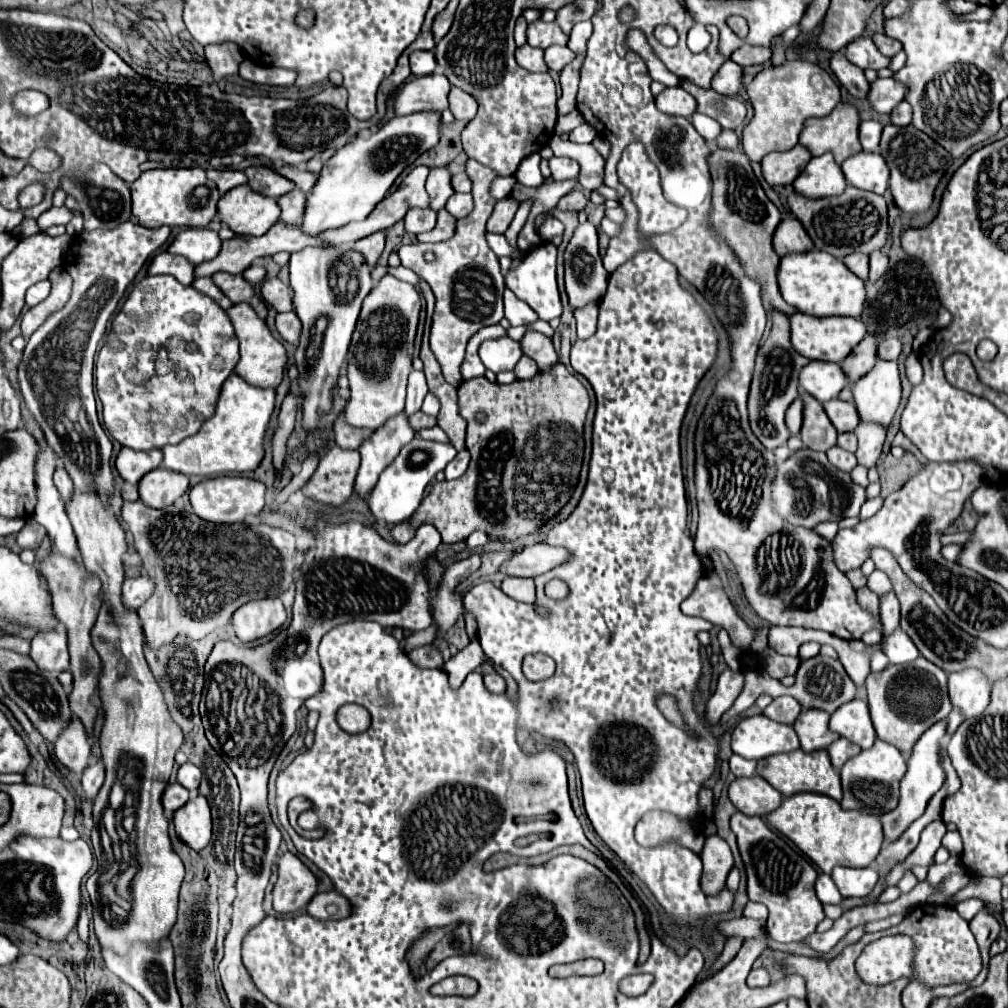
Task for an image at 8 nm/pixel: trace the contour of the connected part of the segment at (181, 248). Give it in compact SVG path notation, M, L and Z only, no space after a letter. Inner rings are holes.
M187 227L175 237L175 241L171 243L171 247L167 251L175 253L175 255L183 255L191 263L199 265L199 263L211 261L219 255L221 239L219 239L217 231L211 231L205 227Z

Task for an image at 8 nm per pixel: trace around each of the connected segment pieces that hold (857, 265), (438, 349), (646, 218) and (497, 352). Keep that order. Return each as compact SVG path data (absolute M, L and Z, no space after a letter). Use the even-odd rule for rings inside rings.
M853 253L853 255L847 255L847 257L843 259L843 263L845 263L857 277L861 277L863 281L867 279L867 273L869 273L869 257L867 257L867 255Z
M467 159L467 175L473 181L473 199L475 209L471 215L457 221L457 231L451 239L441 243L411 243L399 249L401 265L415 271L421 279L425 279L437 299L435 313L433 313L433 327L431 327L431 351L435 353L437 361L441 363L443 375L451 385L459 385L461 377L461 363L465 359L465 347L473 333L477 333L485 325L495 325L503 319L503 275L499 267L499 257L487 245L487 219L493 213L495 199L491 197L491 183L499 177L497 171L477 163L475 159ZM425 251L435 253L435 261L427 263L423 259Z
M635 141L623 151L623 157L617 165L617 173L619 173L619 181L631 191L633 201L639 207L639 229L643 233L655 235L655 233L661 233L661 231L671 231L685 221L687 211L677 207L677 205L671 205L669 201L665 201L665 197L661 193L661 185L659 185L657 165L649 159L649 155L645 155L645 145L643 143Z
M511 337L485 341L479 347L479 357L481 357L483 365L493 373L511 371L515 367L515 363L521 359L521 355L523 355L521 345L517 341L513 341Z

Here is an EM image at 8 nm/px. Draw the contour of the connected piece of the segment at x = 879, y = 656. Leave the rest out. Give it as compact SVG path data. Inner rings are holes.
M871 649L871 671L873 673L877 673L877 671L883 671L887 665L889 665L889 661L887 661L887 657L881 653L881 651L873 651Z

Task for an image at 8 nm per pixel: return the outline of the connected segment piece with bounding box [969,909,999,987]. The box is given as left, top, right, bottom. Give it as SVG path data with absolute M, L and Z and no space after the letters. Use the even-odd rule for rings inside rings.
M983 909L975 919L969 922L969 927L975 935L977 943L981 943L981 957L983 957L983 969L981 969L979 977L973 983L969 983L971 987L975 987L975 985L981 985L989 973L989 947L999 937L999 923L993 915L987 913L987 909Z

